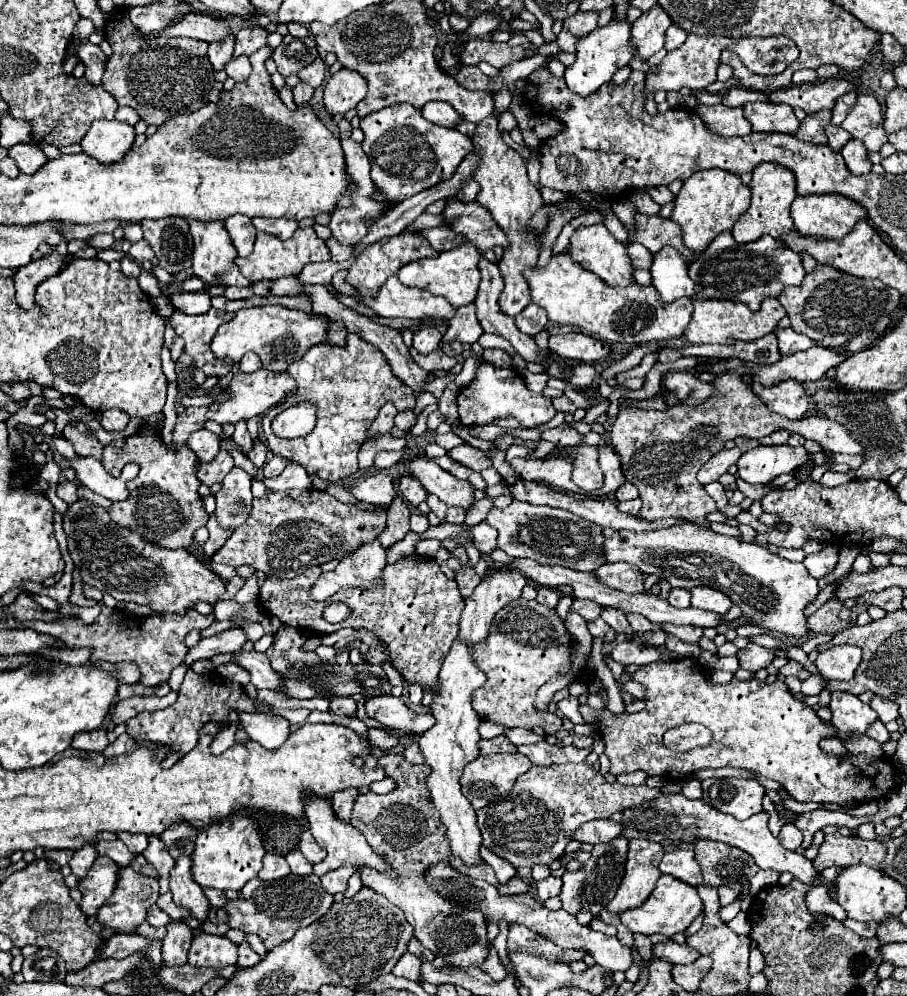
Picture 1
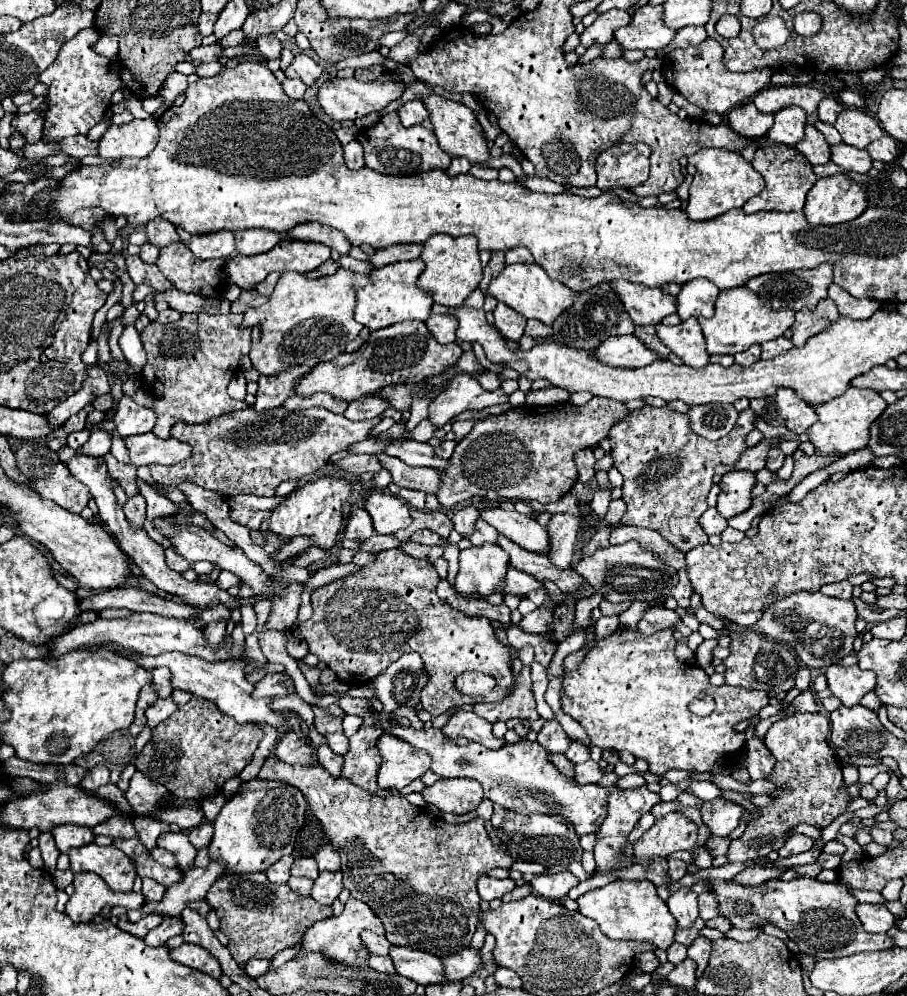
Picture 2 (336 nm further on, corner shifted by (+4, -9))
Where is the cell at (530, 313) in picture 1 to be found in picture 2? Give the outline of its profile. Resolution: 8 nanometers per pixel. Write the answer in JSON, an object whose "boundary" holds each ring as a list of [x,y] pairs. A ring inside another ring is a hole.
{"boundary":[[[528,320],[526,322],[526,336],[532,336],[532,338],[548,338],[552,334],[552,328],[550,326],[544,326],[542,322],[538,320]]]}

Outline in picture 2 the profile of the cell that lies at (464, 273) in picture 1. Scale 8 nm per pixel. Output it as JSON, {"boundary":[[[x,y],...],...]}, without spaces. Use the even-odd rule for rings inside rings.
{"boundary":[[[432,236],[424,244],[424,252],[420,256],[426,264],[424,272],[418,278],[420,290],[428,292],[436,304],[448,306],[448,308],[458,308],[464,304],[464,300],[478,288],[482,280],[482,266],[478,258],[478,248],[476,248],[476,238],[474,236]]]}

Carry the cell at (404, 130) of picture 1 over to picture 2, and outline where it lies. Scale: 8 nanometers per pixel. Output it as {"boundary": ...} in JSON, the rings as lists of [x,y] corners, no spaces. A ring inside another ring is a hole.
{"boundary":[[[398,112],[384,114],[372,128],[362,130],[358,136],[358,142],[364,146],[364,160],[366,166],[392,176],[412,176],[418,172],[430,172],[430,170],[446,170],[452,162],[452,158],[438,146],[438,140],[434,132],[426,130],[424,126],[412,126],[404,128]]]}

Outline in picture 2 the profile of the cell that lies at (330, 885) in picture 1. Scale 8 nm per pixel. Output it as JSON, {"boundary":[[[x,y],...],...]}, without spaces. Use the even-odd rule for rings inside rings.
{"boundary":[[[320,872],[320,876],[314,880],[314,888],[312,888],[312,898],[318,904],[324,906],[332,906],[332,902],[338,898],[338,894],[342,892],[342,872]]]}

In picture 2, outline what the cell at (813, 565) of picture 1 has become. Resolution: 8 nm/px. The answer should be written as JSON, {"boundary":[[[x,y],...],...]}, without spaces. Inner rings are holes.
{"boundary":[[[848,580],[842,582],[834,582],[834,584],[826,584],[820,588],[822,594],[826,596],[834,596],[834,598],[842,598],[842,600],[850,600],[852,598],[852,584]]]}

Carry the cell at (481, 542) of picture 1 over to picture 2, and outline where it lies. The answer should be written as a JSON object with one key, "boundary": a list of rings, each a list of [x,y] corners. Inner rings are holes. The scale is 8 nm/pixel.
{"boundary":[[[466,506],[466,508],[460,508],[456,510],[454,518],[452,518],[452,524],[454,524],[454,530],[462,536],[462,538],[468,538],[472,532],[474,532],[474,524],[478,520],[478,510],[474,506]]]}

